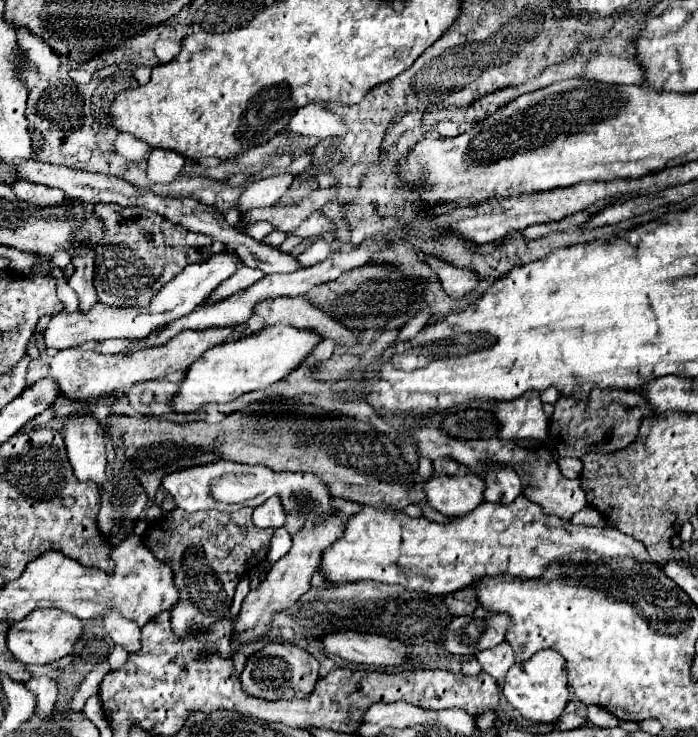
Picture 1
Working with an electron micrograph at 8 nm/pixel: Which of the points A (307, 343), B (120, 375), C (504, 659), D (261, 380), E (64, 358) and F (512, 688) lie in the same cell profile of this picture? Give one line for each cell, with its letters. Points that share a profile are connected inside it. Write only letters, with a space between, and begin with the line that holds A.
A D
B E
C
F

